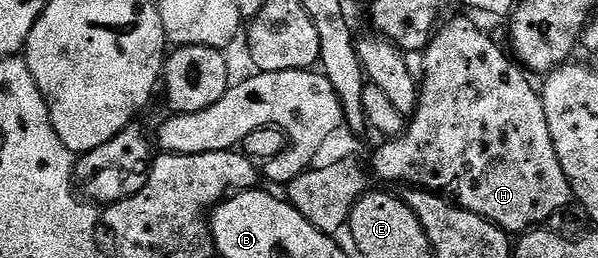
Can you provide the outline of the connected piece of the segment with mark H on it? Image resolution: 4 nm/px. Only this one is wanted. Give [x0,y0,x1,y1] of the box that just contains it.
[370,18,573,233]

